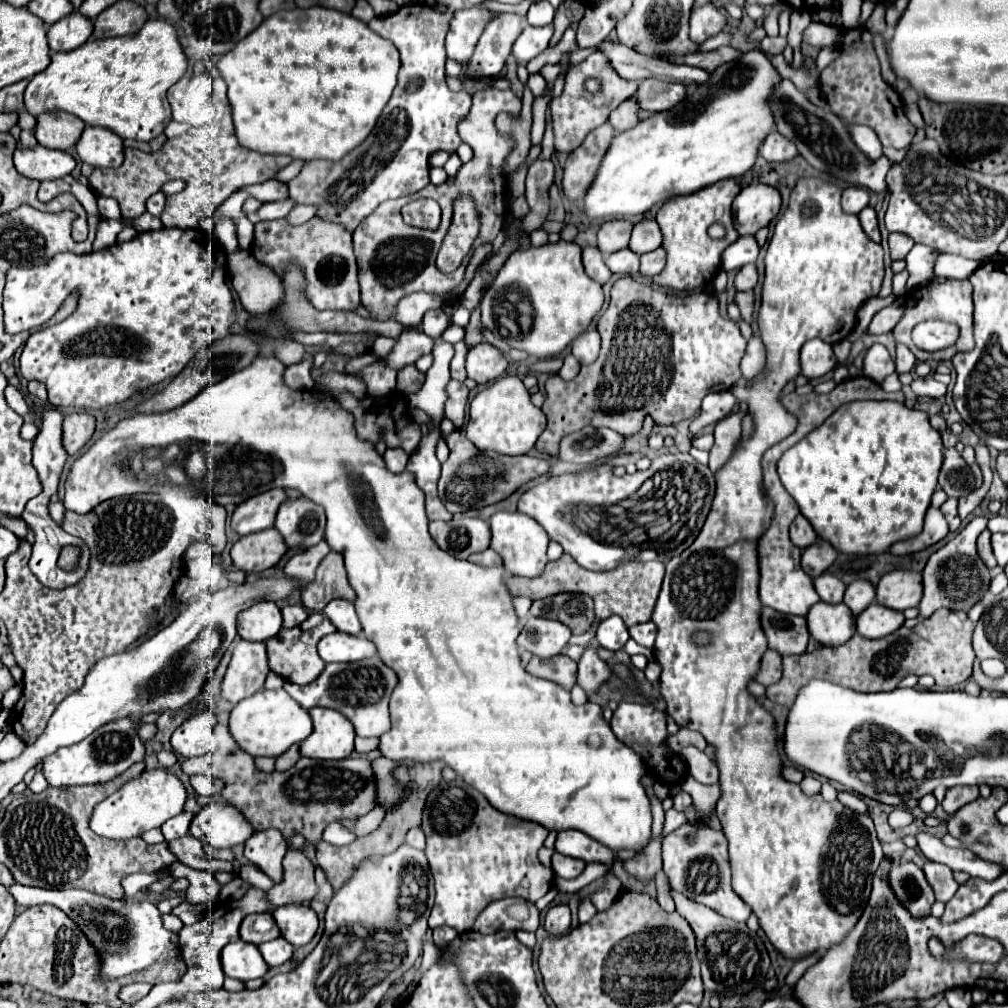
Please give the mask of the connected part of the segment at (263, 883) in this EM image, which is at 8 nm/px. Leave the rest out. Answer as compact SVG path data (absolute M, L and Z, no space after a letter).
M252 863L242 865L242 879L248 881L248 883L252 883L254 887L258 887L258 889L262 889L262 891L268 891L268 889L272 887L270 877L268 877L260 867L256 867L256 865L252 865Z

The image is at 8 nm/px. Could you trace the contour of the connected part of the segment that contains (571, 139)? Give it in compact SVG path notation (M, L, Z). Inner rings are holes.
M592 53L586 61L572 67L568 77L566 77L564 93L560 97L552 99L550 113L552 113L552 121L554 121L554 145L556 145L556 151L564 151L564 153L574 151L586 139L586 135L592 129L606 123L610 113L620 103L624 103L628 97L632 97L634 91L638 89L638 83L624 81L622 77L618 77L618 73L610 67L610 61L606 61L606 59L608 57L604 53ZM594 77L600 81L600 89L596 93L592 93L592 91L588 91L584 87L586 79L594 79Z

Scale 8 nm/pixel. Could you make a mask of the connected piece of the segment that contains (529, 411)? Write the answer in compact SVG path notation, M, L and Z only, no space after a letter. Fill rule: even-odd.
M506 375L494 381L490 387L480 391L470 403L470 421L464 427L466 437L478 445L478 449L494 449L506 455L522 455L528 453L540 433L546 427L546 415L542 409L534 407L530 401L530 393L524 387L522 379L516 375Z

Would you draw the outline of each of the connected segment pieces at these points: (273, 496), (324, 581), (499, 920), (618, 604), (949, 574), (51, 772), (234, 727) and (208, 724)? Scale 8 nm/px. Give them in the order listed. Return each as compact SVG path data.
M270 489L246 499L232 513L232 529L242 537L274 527L276 511L282 505L282 501L286 501L286 493L282 489Z
M336 551L328 553L322 559L314 583L302 589L302 605L308 611L322 611L330 603L330 599L346 599L346 601L356 599L356 593L346 577L344 559Z
M510 897L490 903L476 919L474 931L478 933L496 933L498 929L506 931L536 931L540 925L540 911L532 901Z
M564 553L558 561L550 561L542 577L526 579L526 577L504 577L504 583L512 597L528 597L532 601L544 599L556 593L586 593L594 599L596 617L608 619L610 615L620 615L628 627L644 623L650 619L650 613L656 605L660 585L664 579L664 563L662 561L626 561L618 565L618 569L610 571L588 571L580 567L568 553Z
M976 517L972 519L954 539L950 539L944 547L934 551L924 569L924 597L920 601L920 619L930 617L936 609L946 607L954 611L970 611L974 603L978 603L990 585L988 567L976 553L976 539L986 529L988 519Z
M130 719L112 721L102 729L96 729L90 737L76 745L62 747L54 751L42 763L42 773L48 779L50 787L68 787L68 785L96 785L118 777L130 765L144 759L144 743L138 737L138 725Z
M262 689L248 699L242 699L230 711L230 735L240 749L252 757L278 757L290 745L304 741L312 733L312 719L284 689Z
M210 709L186 719L172 733L170 743L172 743L174 753L182 757L196 757L196 755L210 753L210 749L214 749L216 745L214 725L216 725L216 715Z

